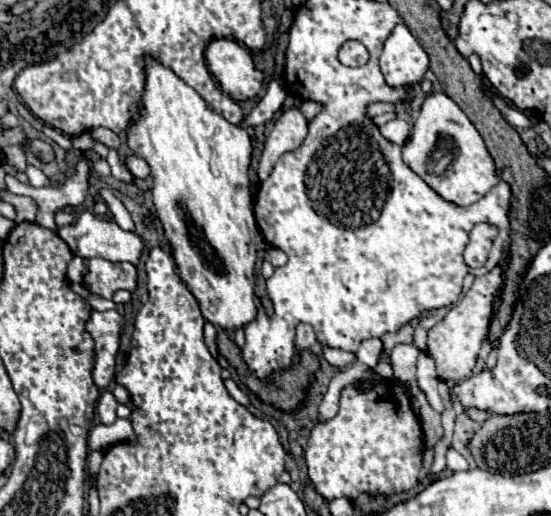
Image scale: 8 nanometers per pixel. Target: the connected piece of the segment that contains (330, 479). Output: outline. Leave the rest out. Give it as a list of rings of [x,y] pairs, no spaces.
[[[378,382],[370,390],[346,388],[340,396],[338,414],[332,420],[322,422],[322,426],[314,426],[304,454],[310,480],[326,500],[342,496],[358,498],[362,492],[396,494],[410,490],[418,484],[418,474],[422,468],[422,426],[412,412],[410,394],[400,384],[392,382]]]

